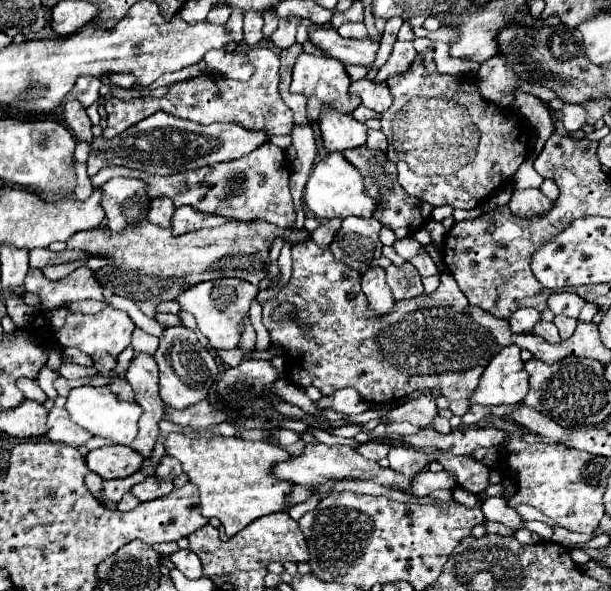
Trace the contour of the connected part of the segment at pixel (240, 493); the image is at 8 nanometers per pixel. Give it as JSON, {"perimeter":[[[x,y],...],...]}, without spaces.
{"perimeter":[[[170,434],[166,438],[166,454],[178,458],[190,482],[200,488],[202,516],[220,518],[230,538],[260,516],[292,508],[288,496],[294,484],[272,476],[272,466],[288,460],[288,452],[264,440],[244,442],[212,434]]]}

